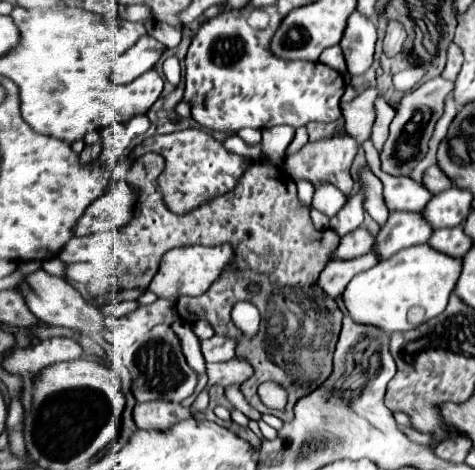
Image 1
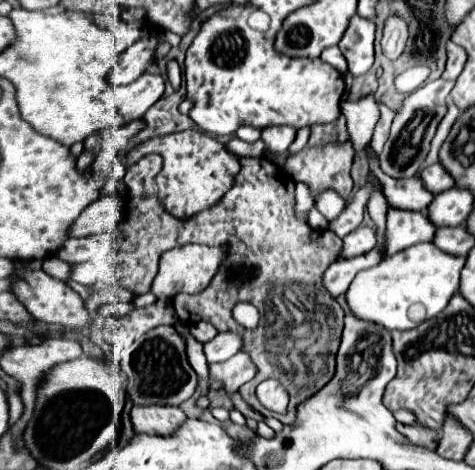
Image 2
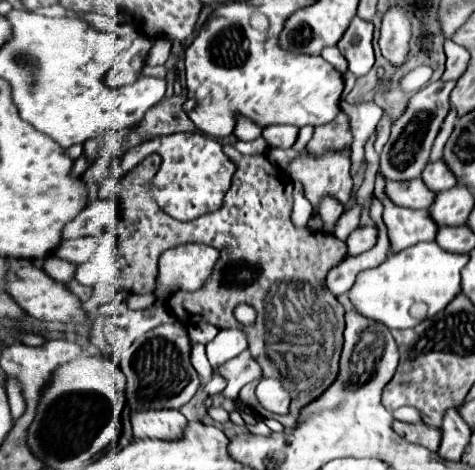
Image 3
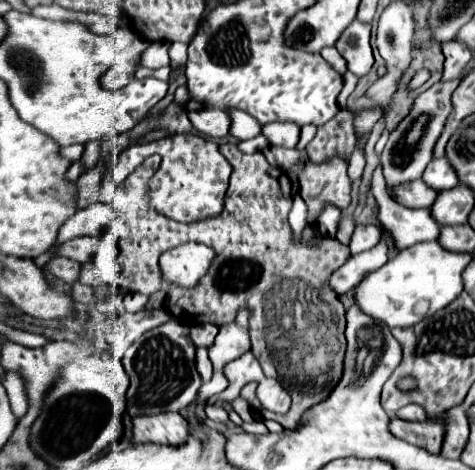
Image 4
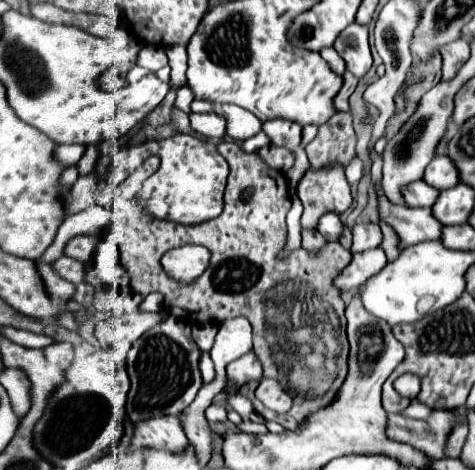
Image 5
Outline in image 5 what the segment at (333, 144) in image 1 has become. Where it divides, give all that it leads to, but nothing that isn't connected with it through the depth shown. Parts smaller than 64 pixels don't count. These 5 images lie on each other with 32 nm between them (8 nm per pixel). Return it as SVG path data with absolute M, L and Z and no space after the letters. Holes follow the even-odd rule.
M332 164L332 168L322 168L316 172L308 168L298 184L298 198L304 204L302 228L314 230L324 212L334 210L338 214L346 212L352 204L350 184L342 164Z

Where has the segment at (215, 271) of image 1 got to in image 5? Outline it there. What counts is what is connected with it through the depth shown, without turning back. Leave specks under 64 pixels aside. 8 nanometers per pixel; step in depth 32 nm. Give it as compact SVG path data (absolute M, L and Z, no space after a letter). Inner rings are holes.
M184 245L166 252L160 262L172 280L180 284L192 284L208 268L210 252L199 245Z

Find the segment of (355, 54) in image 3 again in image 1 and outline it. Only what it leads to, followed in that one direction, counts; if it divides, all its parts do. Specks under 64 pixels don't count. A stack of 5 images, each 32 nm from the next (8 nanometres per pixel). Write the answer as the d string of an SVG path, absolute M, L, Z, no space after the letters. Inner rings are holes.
M358 10L352 12L352 16L348 18L344 36L340 40L348 74L358 76L358 74L364 74L372 66L376 36L378 34L376 34L376 26L372 18L360 14Z

